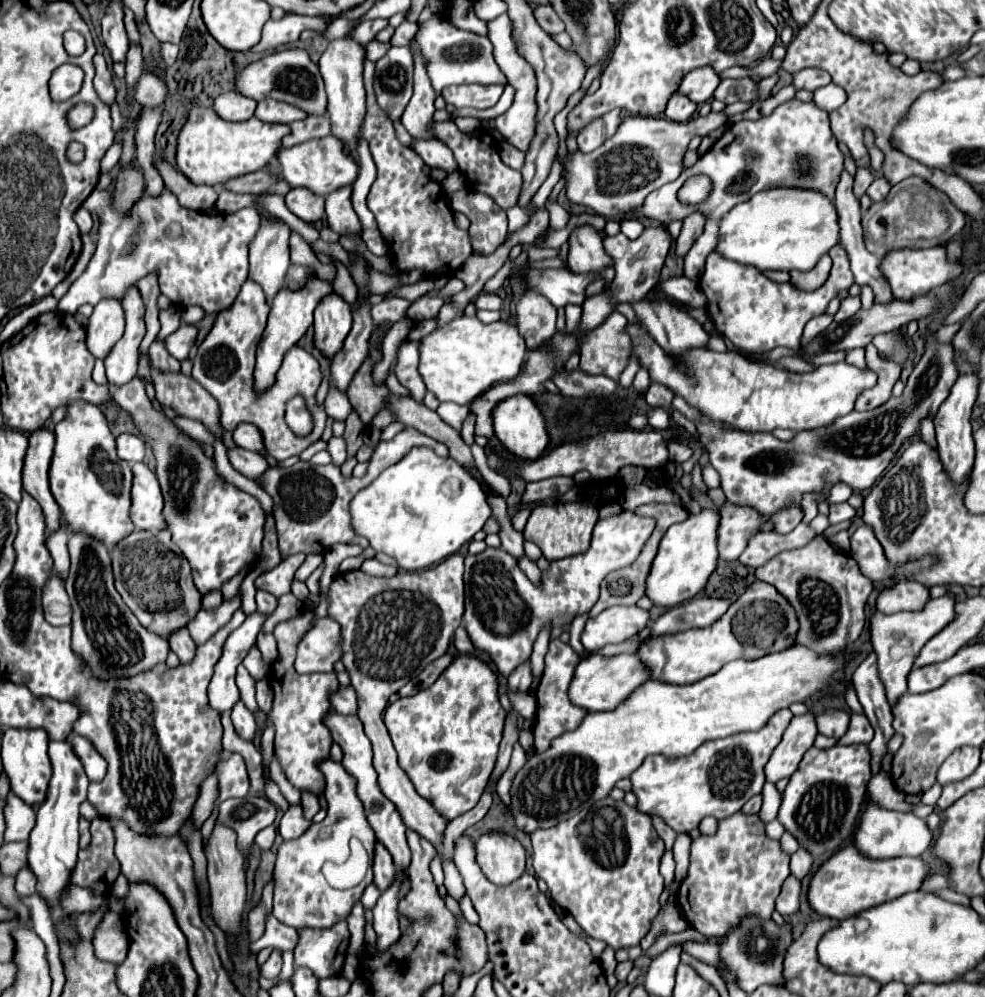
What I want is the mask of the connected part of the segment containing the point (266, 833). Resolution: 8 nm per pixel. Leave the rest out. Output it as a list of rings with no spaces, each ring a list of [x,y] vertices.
[[[269,826],[269,828],[265,828],[263,832],[259,832],[257,834],[257,838],[255,838],[255,844],[261,848],[261,850],[269,850],[271,846],[273,846],[273,842],[275,842],[275,826]]]

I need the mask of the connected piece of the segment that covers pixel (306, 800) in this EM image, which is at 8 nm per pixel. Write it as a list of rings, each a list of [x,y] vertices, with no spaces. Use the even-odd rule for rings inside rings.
[[[303,792],[301,806],[303,806],[303,814],[305,814],[305,818],[307,818],[307,820],[311,820],[311,818],[321,810],[317,796],[313,796],[313,794],[309,794],[309,792]]]

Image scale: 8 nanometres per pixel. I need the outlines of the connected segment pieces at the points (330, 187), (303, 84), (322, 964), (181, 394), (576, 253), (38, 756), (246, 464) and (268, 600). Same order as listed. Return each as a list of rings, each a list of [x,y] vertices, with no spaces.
[[[325,136],[319,140],[307,140],[307,142],[295,144],[291,148],[281,148],[277,154],[277,160],[281,164],[283,178],[291,188],[303,186],[319,196],[327,196],[329,192],[355,182],[359,172],[357,162],[343,152],[343,142],[335,136]]]
[[[299,48],[273,52],[257,62],[247,64],[243,70],[235,74],[235,90],[253,100],[273,98],[273,100],[289,102],[311,116],[323,116],[327,110],[327,94],[323,88],[319,66],[311,62],[305,50],[299,50]]]
[[[337,922],[337,926],[331,926],[329,930],[311,932],[309,942],[311,942],[309,946],[295,946],[295,966],[309,968],[319,980],[327,976],[339,975],[349,946],[347,922]]]
[[[151,370],[151,380],[157,390],[159,404],[185,416],[201,422],[215,438],[223,438],[223,426],[219,422],[219,404],[209,396],[197,380],[183,376],[181,372],[157,372]]]
[[[577,226],[569,234],[569,268],[573,272],[601,272],[605,266],[611,266],[611,258],[605,254],[603,238],[599,232],[589,226]]]
[[[7,730],[3,736],[3,768],[11,780],[11,792],[21,798],[25,804],[41,804],[47,798],[51,766],[47,756],[49,736],[45,730]]]
[[[233,446],[231,450],[227,450],[227,456],[229,456],[229,462],[233,464],[233,468],[251,480],[259,478],[269,468],[265,458],[261,458],[255,452],[249,452],[245,448],[239,448],[239,446]]]
[[[257,590],[255,600],[257,600],[257,610],[263,612],[263,614],[267,614],[267,616],[273,614],[273,610],[277,608],[277,598],[273,594],[265,592],[265,590]]]

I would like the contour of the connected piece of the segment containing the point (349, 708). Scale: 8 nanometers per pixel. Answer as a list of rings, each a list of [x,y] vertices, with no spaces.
[[[341,686],[333,696],[331,696],[333,710],[343,714],[343,716],[355,716],[357,714],[357,694],[351,686]]]

